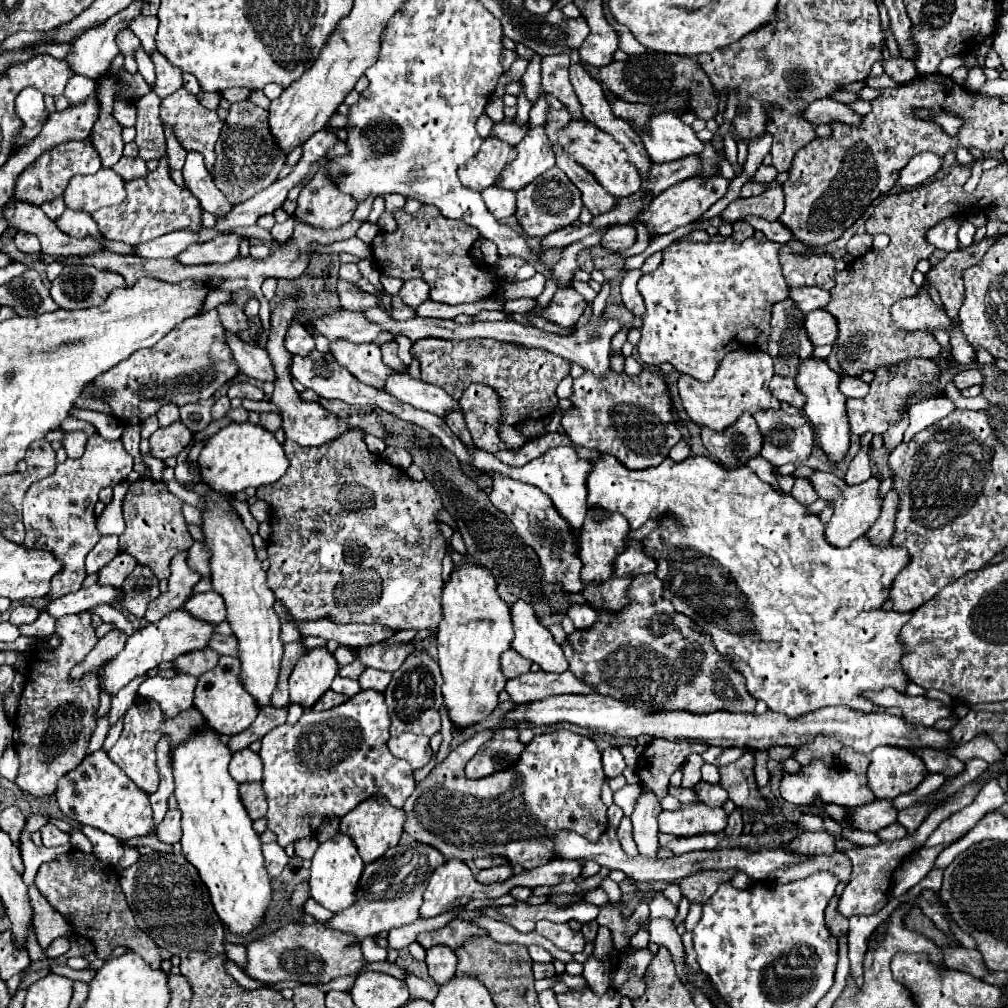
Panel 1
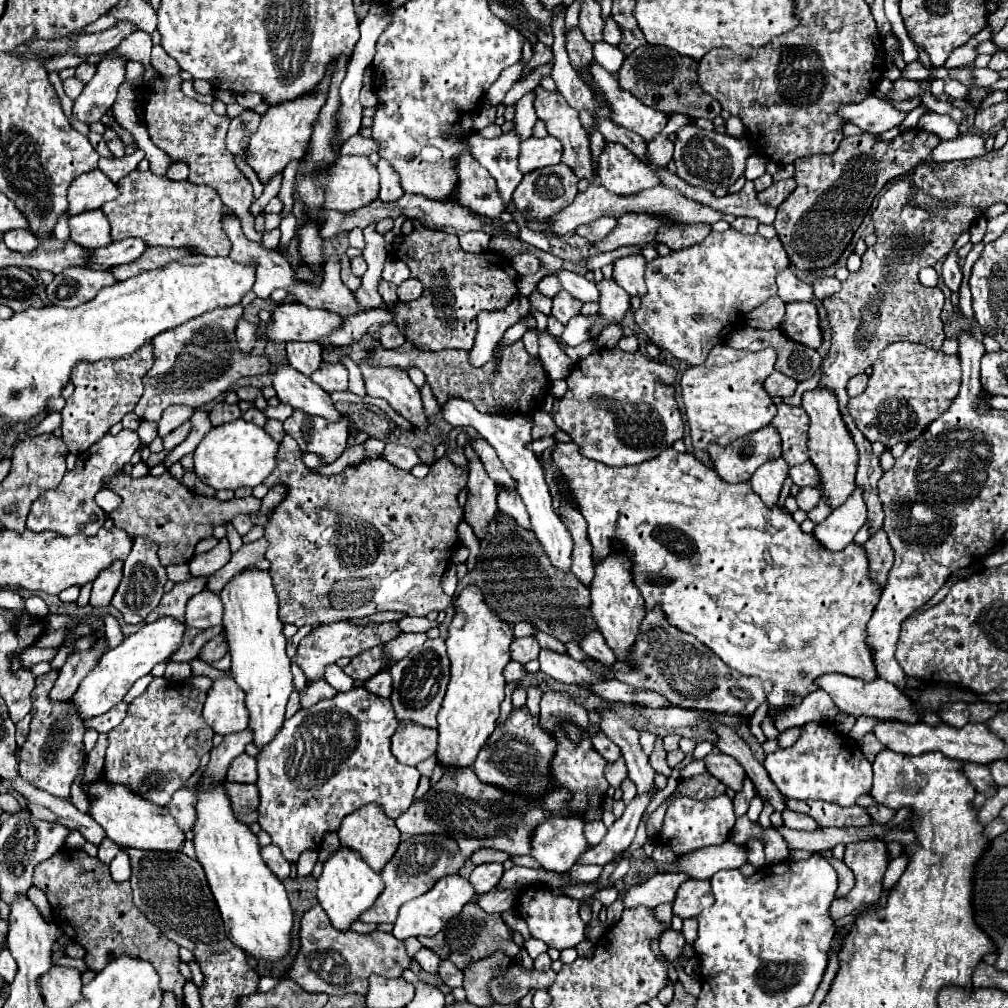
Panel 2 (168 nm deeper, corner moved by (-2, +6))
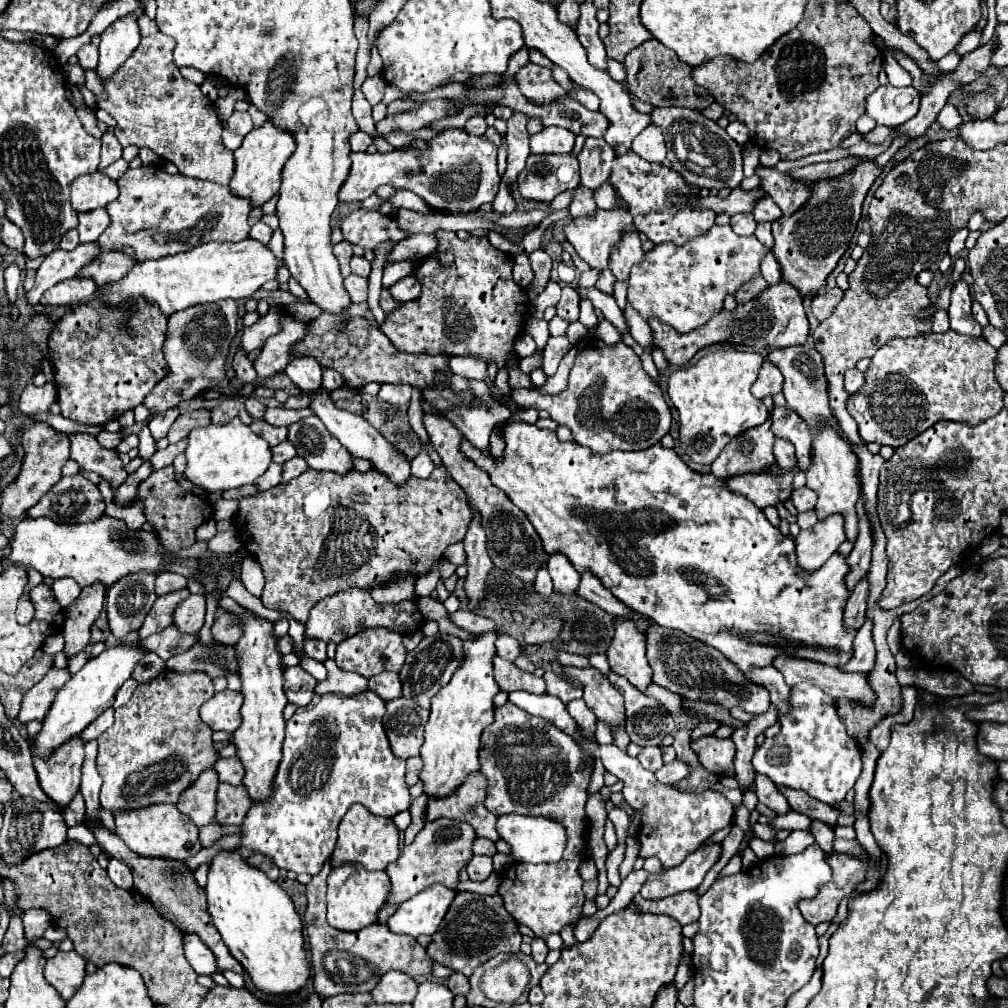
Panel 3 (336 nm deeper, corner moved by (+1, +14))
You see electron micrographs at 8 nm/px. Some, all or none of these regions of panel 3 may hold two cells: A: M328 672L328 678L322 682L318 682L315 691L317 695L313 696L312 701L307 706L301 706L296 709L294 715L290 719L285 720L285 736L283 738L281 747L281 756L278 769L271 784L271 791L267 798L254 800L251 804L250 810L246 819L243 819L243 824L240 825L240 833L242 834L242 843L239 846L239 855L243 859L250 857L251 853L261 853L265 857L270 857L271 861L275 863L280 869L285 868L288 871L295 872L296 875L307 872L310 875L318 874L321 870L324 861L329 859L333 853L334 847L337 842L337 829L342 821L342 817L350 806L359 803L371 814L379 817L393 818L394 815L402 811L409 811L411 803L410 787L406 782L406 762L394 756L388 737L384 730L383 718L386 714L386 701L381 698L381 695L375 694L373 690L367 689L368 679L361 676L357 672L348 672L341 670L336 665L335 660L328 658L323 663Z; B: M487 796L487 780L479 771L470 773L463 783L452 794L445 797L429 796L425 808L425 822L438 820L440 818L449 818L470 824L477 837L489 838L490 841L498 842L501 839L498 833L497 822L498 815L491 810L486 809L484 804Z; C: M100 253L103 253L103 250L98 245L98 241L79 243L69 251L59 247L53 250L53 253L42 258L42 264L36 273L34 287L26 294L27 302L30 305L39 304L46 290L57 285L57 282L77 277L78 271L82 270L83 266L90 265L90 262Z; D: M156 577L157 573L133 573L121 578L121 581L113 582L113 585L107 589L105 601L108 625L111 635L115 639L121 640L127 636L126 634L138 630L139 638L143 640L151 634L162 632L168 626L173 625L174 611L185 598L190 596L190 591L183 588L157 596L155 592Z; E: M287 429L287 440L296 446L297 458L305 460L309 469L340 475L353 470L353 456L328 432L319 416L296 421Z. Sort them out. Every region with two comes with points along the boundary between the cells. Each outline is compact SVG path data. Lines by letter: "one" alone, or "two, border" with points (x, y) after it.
A: two, border (367, 689), (352, 694), (323, 692), (317, 695)
B: one
C: one
D: two, border (157, 596), (147, 613), (138, 630)
E: one

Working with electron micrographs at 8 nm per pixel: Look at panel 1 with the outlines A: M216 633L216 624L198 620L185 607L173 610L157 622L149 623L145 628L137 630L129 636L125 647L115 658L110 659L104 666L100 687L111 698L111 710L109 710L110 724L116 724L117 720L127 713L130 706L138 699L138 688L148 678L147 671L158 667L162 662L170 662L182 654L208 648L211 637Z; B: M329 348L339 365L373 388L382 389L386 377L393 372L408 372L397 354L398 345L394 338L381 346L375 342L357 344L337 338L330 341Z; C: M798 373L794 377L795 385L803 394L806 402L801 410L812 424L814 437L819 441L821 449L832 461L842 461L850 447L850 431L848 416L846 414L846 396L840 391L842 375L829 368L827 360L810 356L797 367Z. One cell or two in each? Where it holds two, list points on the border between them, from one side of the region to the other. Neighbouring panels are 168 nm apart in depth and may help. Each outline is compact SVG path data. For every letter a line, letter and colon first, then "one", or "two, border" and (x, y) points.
A: two, border (145, 675), (136, 675), (125, 683), (112, 697)
B: two, border (380, 346), (381, 360), (393, 371)
C: one

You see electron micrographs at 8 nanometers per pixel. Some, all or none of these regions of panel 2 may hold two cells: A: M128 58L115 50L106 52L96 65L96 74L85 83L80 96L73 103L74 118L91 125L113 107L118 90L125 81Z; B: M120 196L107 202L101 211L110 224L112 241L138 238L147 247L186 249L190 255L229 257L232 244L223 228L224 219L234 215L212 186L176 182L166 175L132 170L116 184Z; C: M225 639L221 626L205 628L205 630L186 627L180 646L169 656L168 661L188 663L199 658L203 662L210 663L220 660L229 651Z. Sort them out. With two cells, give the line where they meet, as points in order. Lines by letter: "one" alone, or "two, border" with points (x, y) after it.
A: one
B: one
C: two, border (221, 633), (212, 636), (200, 648), (198, 657)

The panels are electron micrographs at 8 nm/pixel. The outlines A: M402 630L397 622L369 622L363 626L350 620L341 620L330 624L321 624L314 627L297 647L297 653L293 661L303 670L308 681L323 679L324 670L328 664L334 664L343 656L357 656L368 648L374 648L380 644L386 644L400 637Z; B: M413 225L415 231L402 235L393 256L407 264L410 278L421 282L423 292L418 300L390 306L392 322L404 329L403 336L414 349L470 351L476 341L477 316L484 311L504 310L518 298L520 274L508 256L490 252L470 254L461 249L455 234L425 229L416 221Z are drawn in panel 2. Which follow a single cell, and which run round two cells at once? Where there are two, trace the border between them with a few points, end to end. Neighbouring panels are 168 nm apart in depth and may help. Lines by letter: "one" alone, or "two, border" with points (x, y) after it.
A: one
B: one

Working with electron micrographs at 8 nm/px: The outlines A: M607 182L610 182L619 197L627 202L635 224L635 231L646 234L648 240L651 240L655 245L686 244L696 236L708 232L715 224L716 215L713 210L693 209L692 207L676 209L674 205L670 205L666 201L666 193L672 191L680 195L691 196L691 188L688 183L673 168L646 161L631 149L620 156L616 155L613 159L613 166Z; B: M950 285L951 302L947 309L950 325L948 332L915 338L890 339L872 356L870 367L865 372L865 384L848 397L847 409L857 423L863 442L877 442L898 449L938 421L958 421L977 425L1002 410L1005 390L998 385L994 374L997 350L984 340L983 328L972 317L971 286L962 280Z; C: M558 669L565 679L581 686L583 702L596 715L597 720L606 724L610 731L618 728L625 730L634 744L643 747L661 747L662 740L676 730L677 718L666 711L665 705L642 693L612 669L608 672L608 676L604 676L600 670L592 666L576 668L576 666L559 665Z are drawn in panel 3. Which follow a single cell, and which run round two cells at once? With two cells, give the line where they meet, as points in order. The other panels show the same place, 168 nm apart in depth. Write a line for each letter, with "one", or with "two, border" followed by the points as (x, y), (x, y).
A: one
B: two, border (950, 329), (958, 333), (981, 337)
C: two, border (606, 676), (608, 681), (622, 696), (626, 721), (625, 730)

